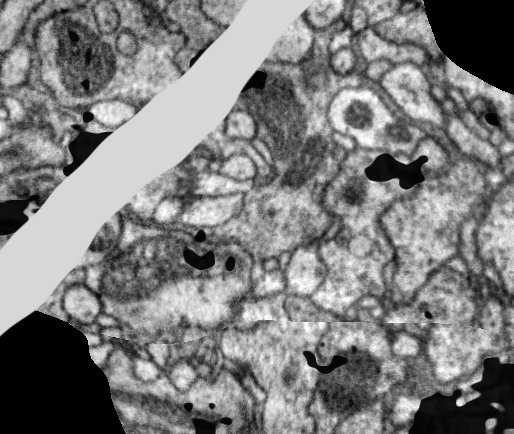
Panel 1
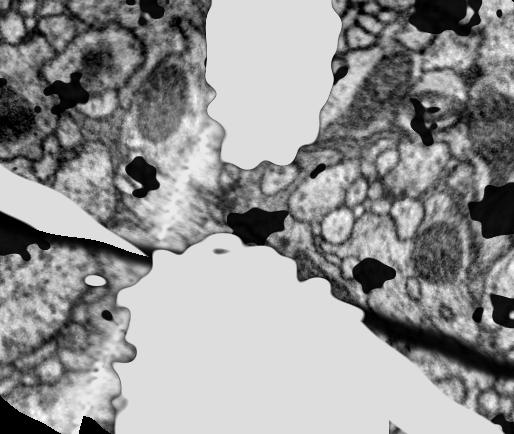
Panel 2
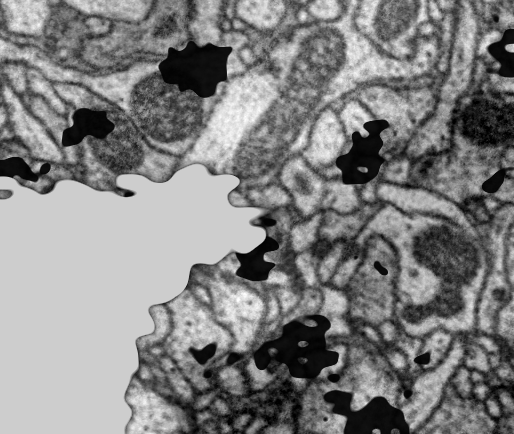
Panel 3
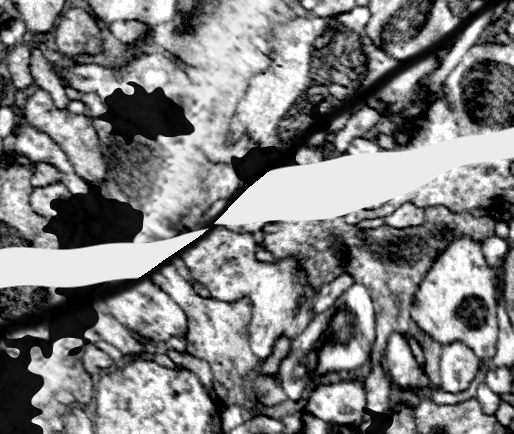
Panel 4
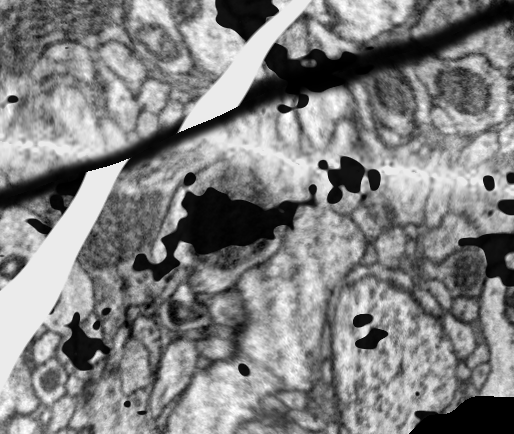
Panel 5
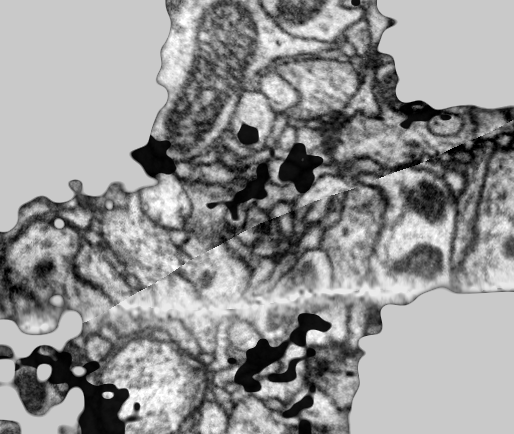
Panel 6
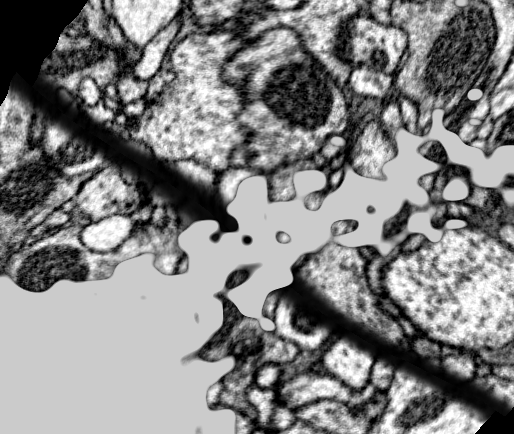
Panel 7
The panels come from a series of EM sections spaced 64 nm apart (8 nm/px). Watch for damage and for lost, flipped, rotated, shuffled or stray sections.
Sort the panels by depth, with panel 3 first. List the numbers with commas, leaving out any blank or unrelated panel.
3, 6, 4, 1, 7, 2, 5

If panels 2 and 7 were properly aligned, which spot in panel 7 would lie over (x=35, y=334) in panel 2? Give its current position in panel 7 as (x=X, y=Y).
(x=455, y=337)

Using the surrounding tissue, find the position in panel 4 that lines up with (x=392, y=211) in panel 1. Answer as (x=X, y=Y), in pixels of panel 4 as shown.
(x=248, y=310)

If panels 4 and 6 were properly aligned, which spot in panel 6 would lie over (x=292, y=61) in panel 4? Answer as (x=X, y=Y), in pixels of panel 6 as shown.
(x=177, y=37)

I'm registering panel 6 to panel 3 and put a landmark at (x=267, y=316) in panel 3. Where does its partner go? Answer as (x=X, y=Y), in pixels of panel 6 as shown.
(x=245, y=286)

